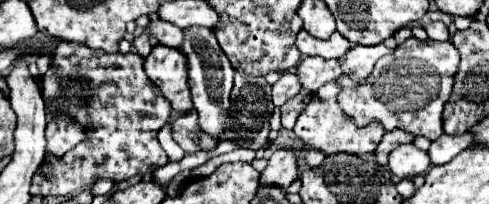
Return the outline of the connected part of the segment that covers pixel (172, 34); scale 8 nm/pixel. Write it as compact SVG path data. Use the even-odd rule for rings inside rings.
M152 17L146 27L134 29L134 37L140 37L142 33L154 35L158 39L158 43L166 45L166 47L180 47L180 43L182 43L182 29L178 29L176 25L170 25L166 21L160 21L156 17Z

